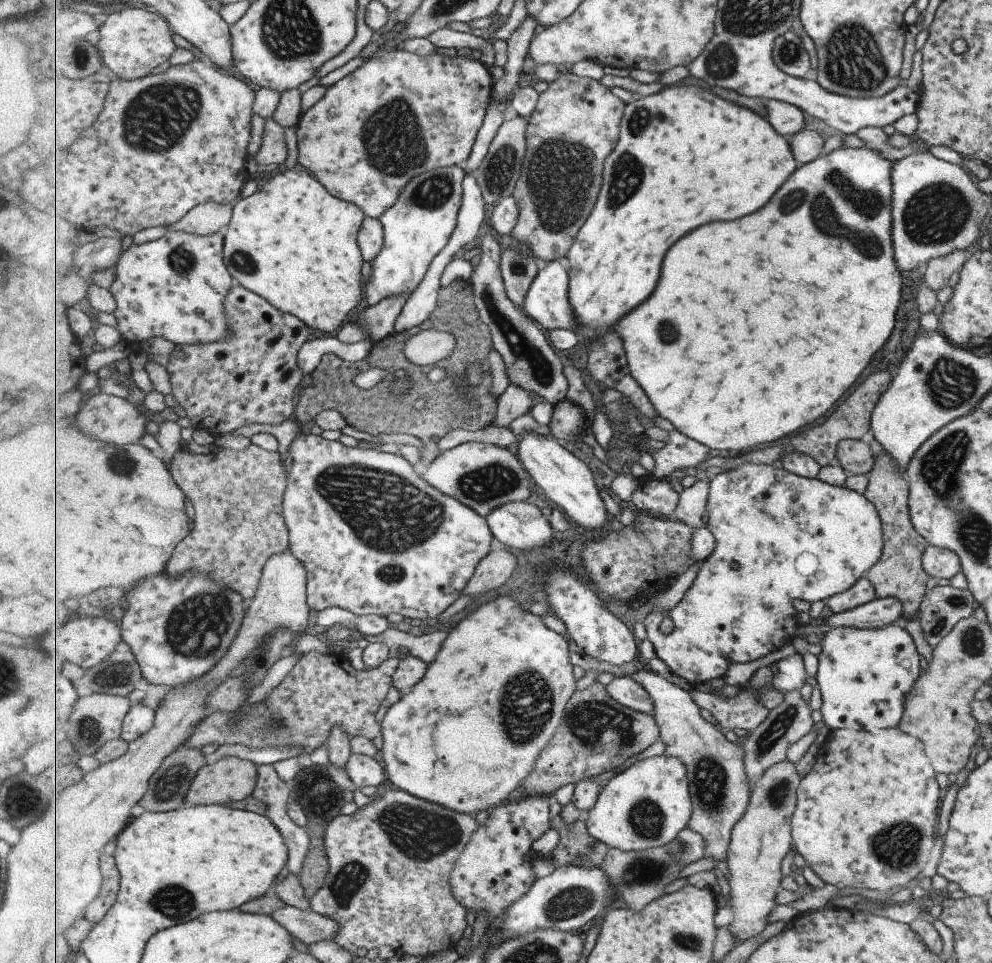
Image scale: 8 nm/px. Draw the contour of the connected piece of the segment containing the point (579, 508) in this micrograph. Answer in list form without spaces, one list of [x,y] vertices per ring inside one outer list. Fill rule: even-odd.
[[[529,432],[525,436],[516,436],[516,441],[517,445],[513,447],[516,454],[530,477],[543,489],[545,496],[563,509],[579,527],[585,531],[600,533],[607,526],[609,516],[601,490],[589,466],[573,452],[569,452],[555,437]]]

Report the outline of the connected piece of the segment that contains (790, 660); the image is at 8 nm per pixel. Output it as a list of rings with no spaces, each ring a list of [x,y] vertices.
[[[794,654],[777,662],[778,674],[772,679],[772,686],[781,693],[800,691],[807,682],[807,668],[801,654]]]

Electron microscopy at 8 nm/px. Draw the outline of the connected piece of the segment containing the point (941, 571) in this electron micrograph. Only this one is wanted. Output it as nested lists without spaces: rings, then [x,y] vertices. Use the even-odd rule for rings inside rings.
[[[927,544],[921,558],[923,571],[928,577],[948,580],[960,572],[957,556],[946,549]]]

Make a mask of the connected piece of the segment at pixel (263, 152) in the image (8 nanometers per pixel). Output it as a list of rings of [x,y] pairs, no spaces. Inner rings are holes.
[[[273,117],[263,119],[261,146],[255,155],[255,160],[257,164],[263,164],[265,167],[269,164],[277,164],[282,167],[287,160],[286,129],[281,127]]]

